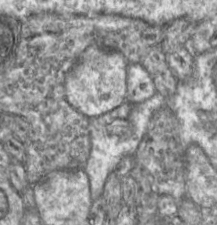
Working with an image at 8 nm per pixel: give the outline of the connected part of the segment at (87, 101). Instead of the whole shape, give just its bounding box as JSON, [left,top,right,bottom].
[65,46,128,118]

